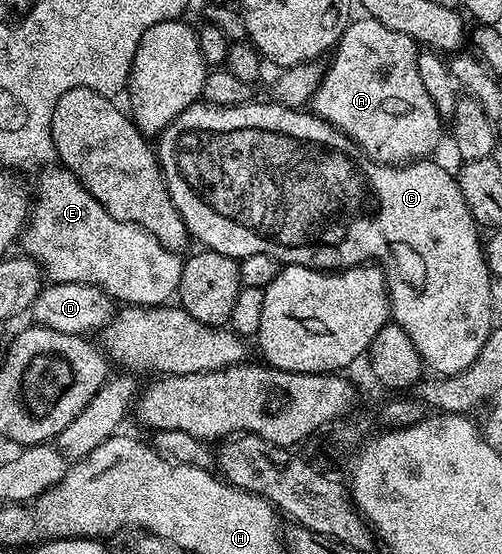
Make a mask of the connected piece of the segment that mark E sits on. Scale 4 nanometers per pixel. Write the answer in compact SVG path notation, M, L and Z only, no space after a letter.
M57 167L58 169L46 169L38 177L38 198L35 196L32 201L32 212L28 218L28 224L22 231L20 238L21 252L25 256L31 257L37 265L41 265L42 272L51 282L62 282L64 284L84 284L94 285L100 288L115 302L125 303L126 305L165 305L173 298L178 291L178 284L181 281L181 273L183 266L183 258L177 252L165 249L151 233L144 231L139 225L130 225L126 221L120 219L112 219L112 215L108 215L108 211L104 211L104 207L98 202L94 196L88 192L78 182L78 176L71 173L65 167Z

